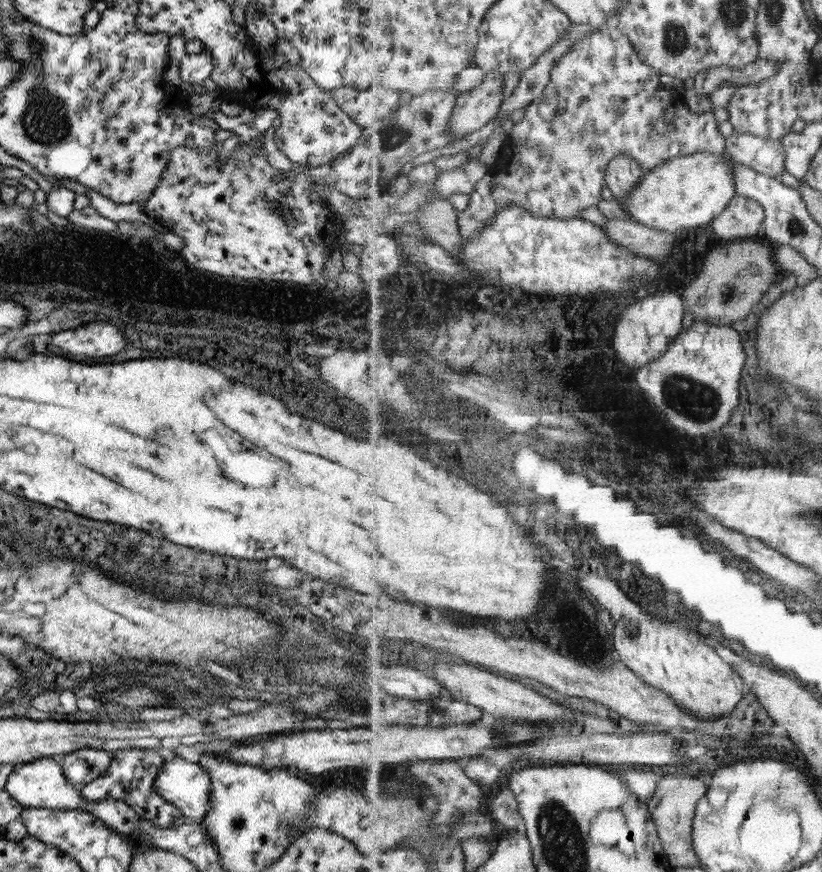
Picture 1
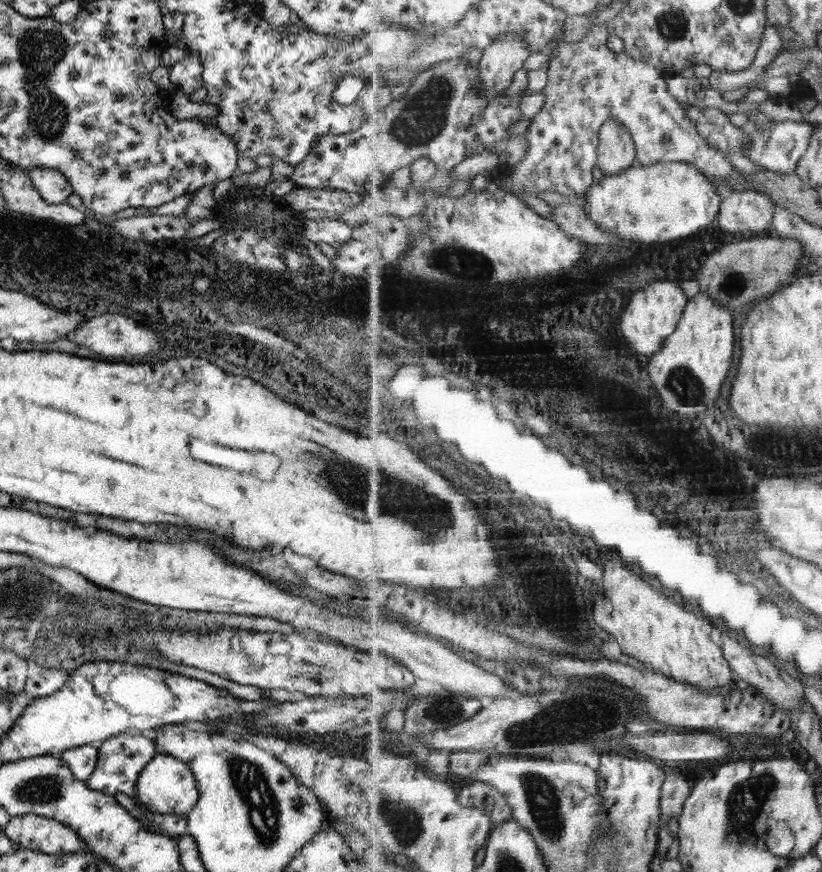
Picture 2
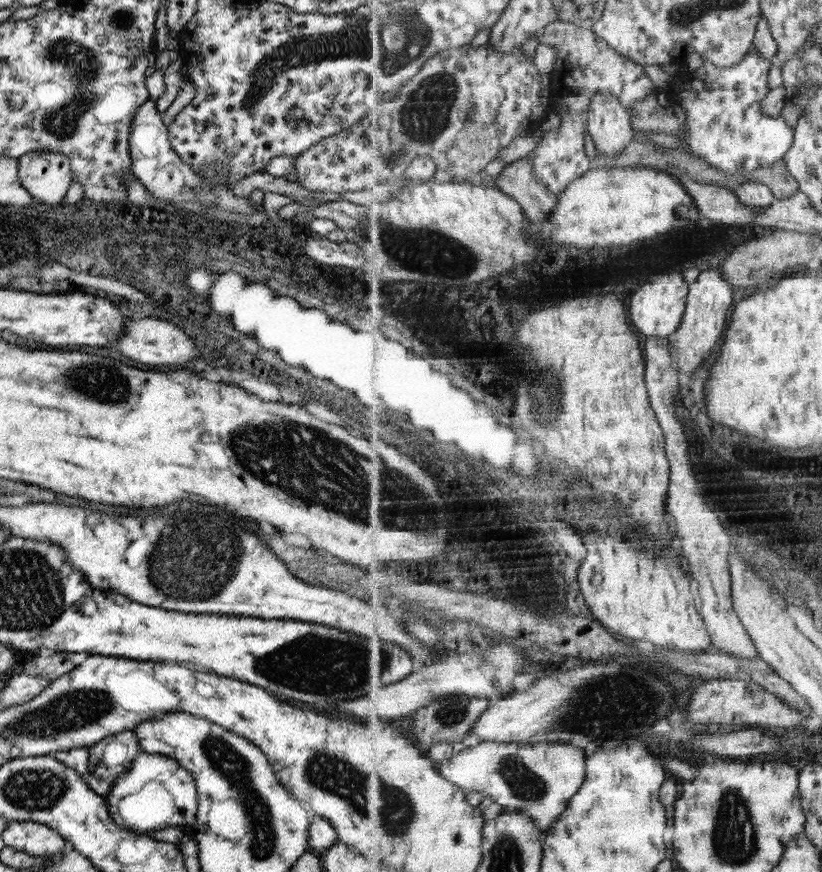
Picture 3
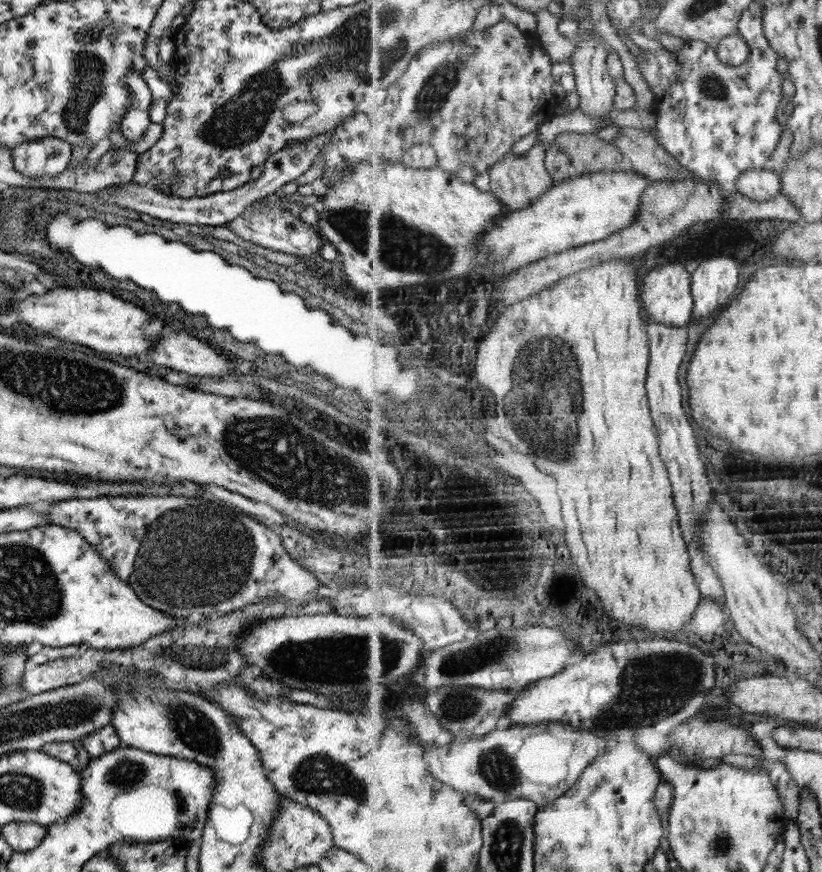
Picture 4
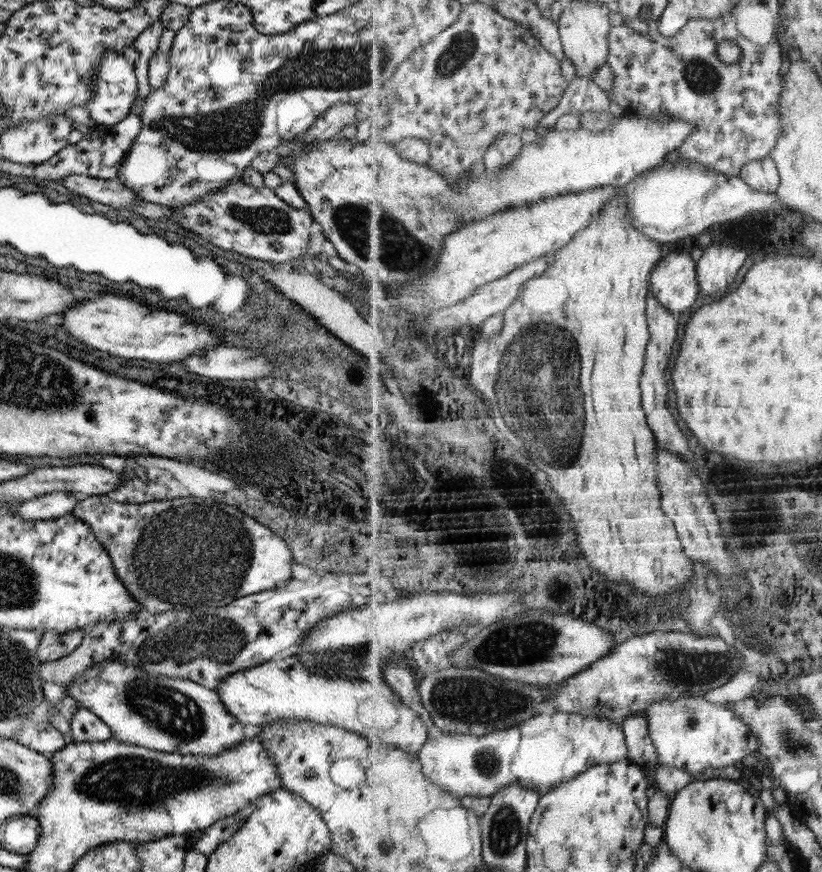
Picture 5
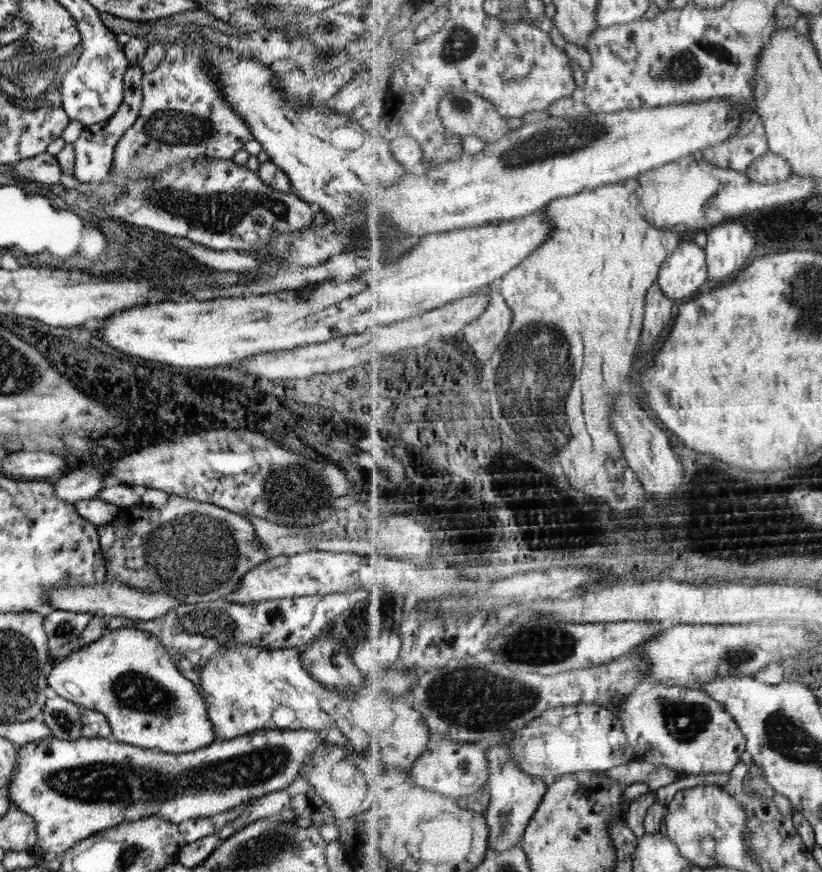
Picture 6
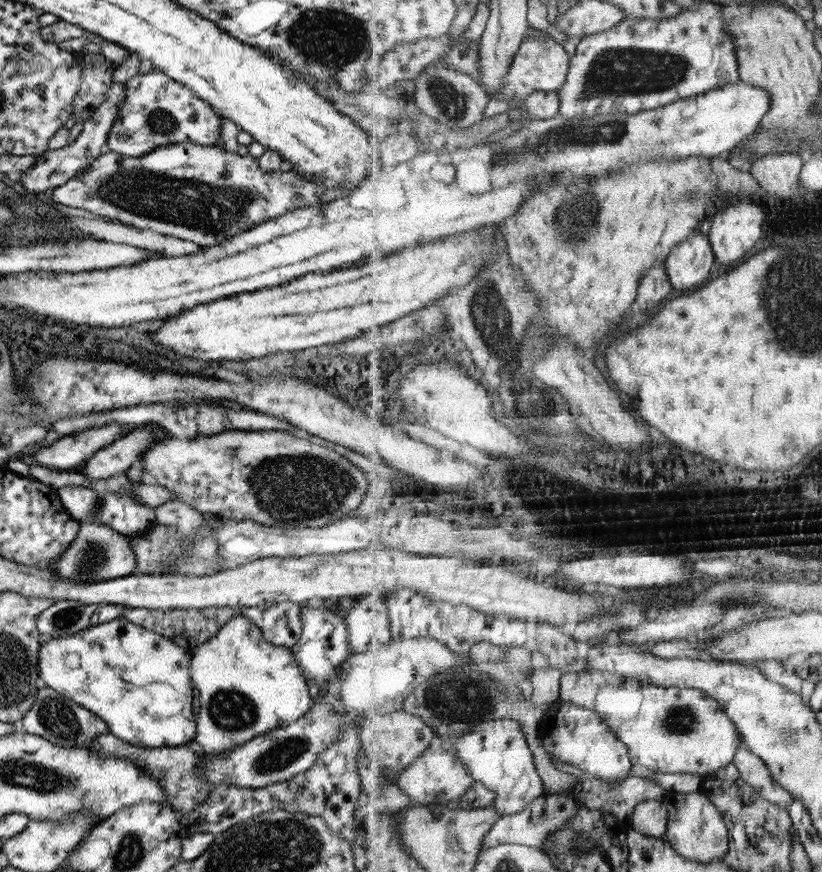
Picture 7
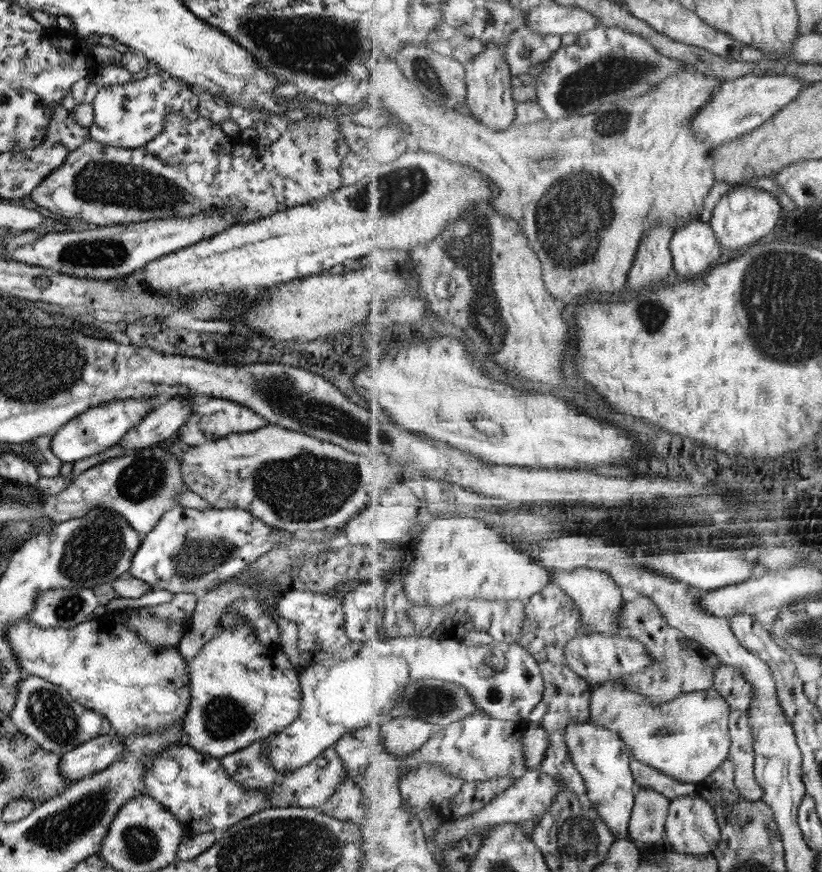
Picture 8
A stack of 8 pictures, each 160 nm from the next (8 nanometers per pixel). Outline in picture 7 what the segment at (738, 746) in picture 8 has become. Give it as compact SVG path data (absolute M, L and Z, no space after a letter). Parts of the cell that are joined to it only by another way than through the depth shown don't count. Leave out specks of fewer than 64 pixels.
M741 736L740 747L734 756L734 763L741 771L744 780L767 801L776 802L782 807L789 808L795 801L793 796L777 784L772 777L767 763L754 752L751 752Z

